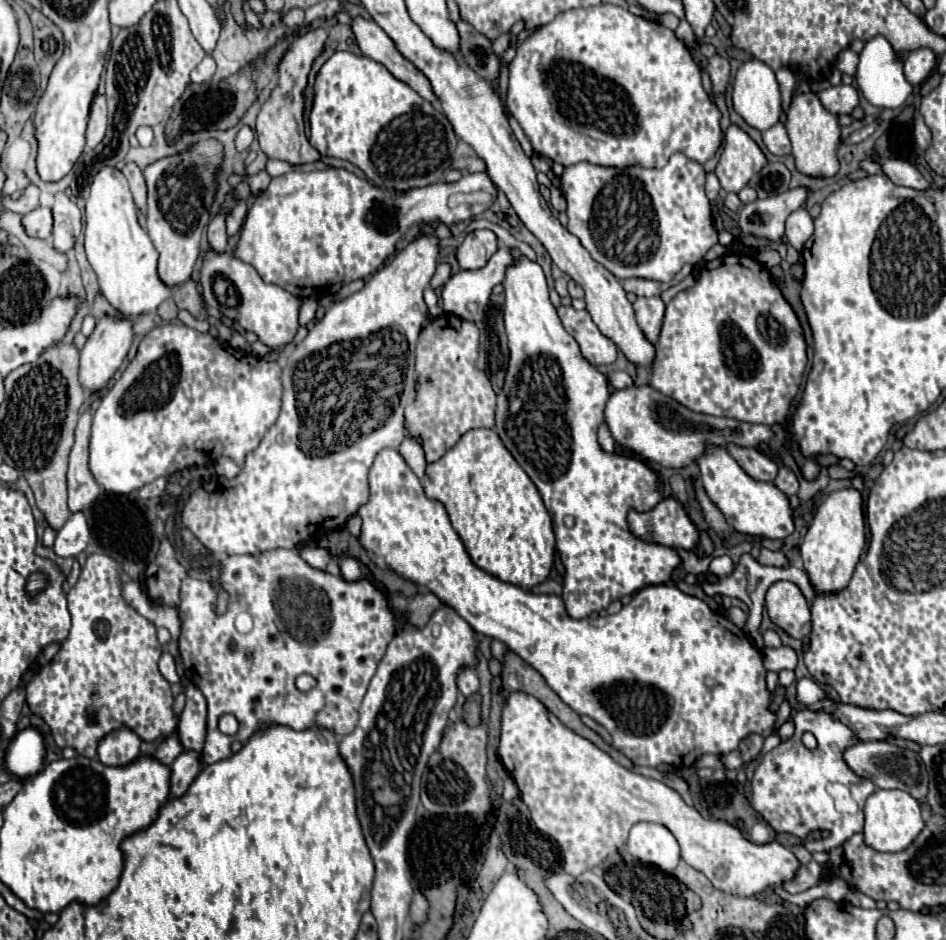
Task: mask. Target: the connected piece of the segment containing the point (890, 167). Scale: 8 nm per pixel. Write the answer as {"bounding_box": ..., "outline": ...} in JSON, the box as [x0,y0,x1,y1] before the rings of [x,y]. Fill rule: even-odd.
{"bounding_box":[882,159,930,191],"outline":[[[886,159],[882,163],[882,171],[884,175],[900,185],[900,187],[910,187],[910,189],[916,189],[916,191],[924,191],[924,189],[930,189],[930,183],[920,175],[920,171],[908,163],[908,161],[902,161],[902,159]]]}

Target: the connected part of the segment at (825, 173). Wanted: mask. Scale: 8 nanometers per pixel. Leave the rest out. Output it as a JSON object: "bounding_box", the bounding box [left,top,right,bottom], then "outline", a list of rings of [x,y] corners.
{"bounding_box":[788,93,840,177],"outline":[[[814,93],[796,95],[792,99],[788,119],[788,137],[792,141],[792,155],[796,159],[796,169],[808,177],[834,177],[840,171],[838,147],[840,147],[840,125],[838,119],[826,111]]]}

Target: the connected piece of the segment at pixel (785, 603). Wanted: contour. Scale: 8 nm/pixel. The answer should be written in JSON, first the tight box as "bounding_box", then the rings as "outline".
{"bounding_box":[766,583,810,639],"outline":[[[774,583],[766,593],[766,611],[772,623],[790,637],[804,639],[810,633],[810,607],[794,583]]]}

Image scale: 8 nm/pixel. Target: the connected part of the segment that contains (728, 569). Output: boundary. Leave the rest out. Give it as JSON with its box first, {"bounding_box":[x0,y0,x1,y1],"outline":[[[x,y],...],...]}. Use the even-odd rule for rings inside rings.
{"bounding_box":[710,557,734,577],"outline":[[[716,557],[716,559],[712,559],[712,563],[710,563],[710,571],[714,573],[714,575],[718,575],[718,577],[726,577],[726,575],[730,575],[732,571],[734,571],[734,565],[732,565],[732,561],[730,561],[730,557]]]}

